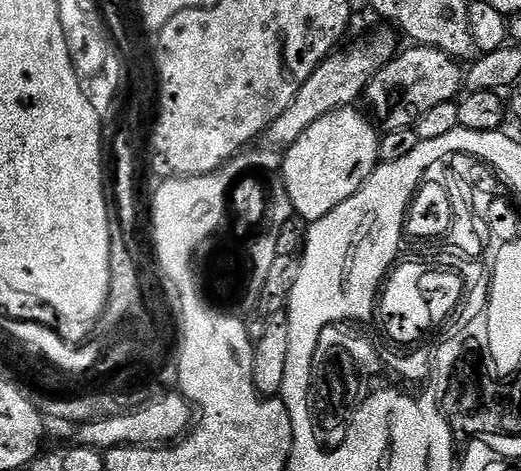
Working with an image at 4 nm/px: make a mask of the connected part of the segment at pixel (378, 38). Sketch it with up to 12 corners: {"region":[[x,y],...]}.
{"region":[[392,28],[326,57],[264,140],[294,145],[311,123],[356,106],[398,52]]}

